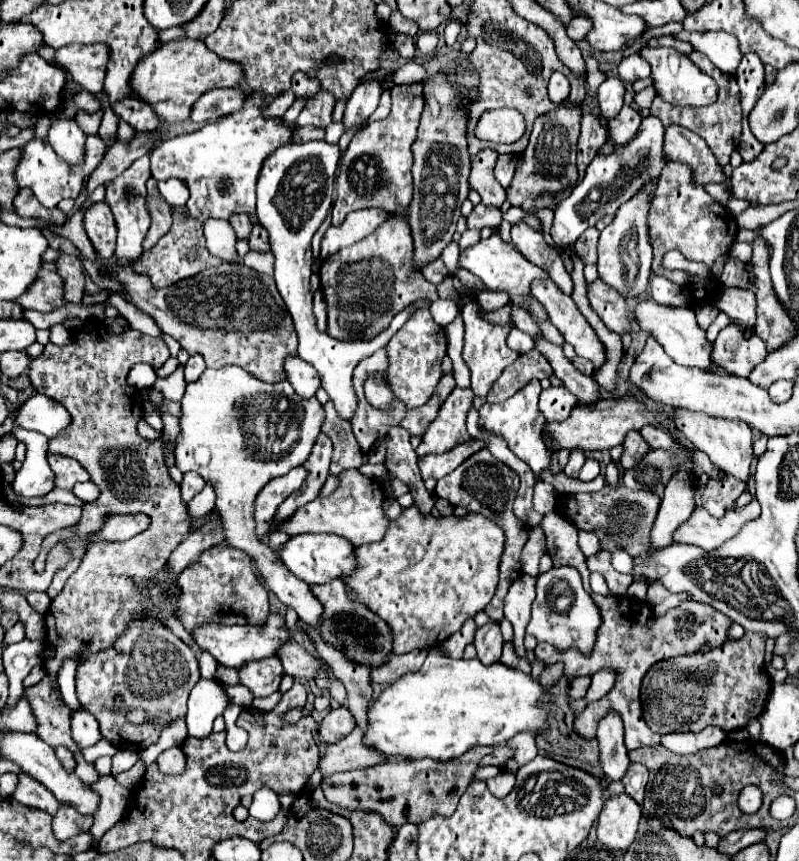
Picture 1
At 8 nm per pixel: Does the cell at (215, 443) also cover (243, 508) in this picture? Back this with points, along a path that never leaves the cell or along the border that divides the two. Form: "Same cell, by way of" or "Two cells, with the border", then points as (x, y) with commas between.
Same cell, by way of (228, 477)

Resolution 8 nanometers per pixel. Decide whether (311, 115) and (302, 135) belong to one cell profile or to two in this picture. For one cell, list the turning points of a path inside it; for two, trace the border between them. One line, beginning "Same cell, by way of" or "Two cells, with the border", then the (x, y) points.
Two cells, with the border (295, 127), (306, 126), (310, 128), (319, 128), (326, 130)

